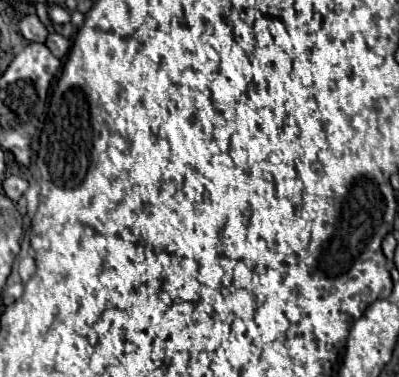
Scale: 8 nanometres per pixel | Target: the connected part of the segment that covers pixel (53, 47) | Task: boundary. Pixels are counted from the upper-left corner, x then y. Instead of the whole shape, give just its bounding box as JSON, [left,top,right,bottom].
[46,33,70,59]

